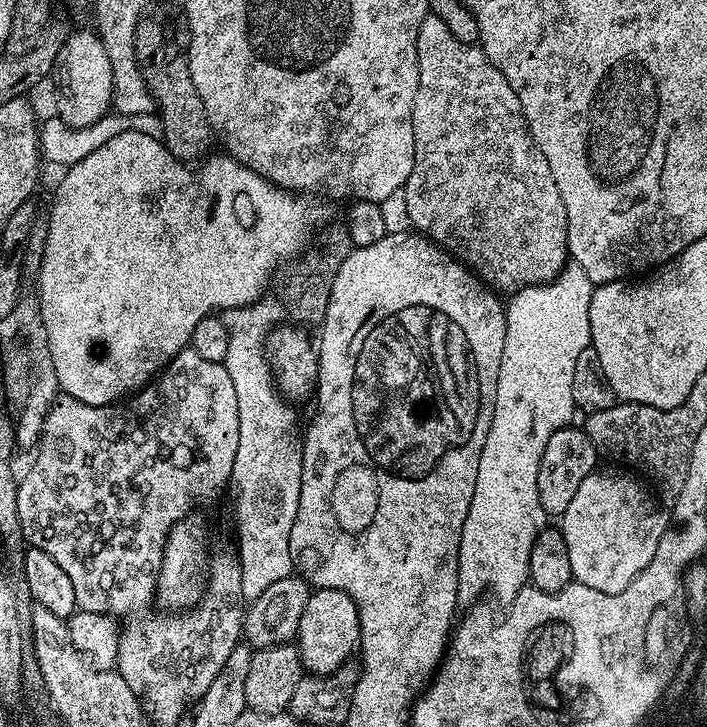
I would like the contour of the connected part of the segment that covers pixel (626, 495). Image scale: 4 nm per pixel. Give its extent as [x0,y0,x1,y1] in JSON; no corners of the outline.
[558,470,670,594]

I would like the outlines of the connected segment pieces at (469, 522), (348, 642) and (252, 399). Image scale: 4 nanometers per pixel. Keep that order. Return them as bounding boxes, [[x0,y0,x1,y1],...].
[[458,267,594,605],[294,589,360,676],[222,298,298,460]]

